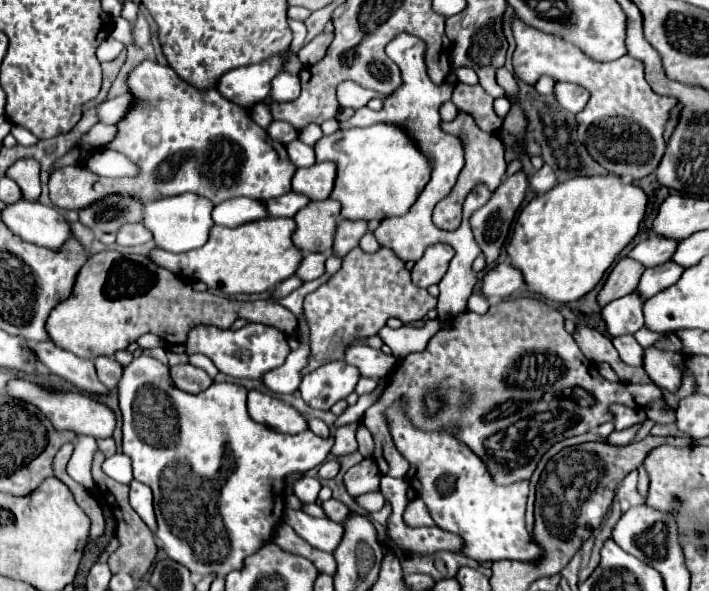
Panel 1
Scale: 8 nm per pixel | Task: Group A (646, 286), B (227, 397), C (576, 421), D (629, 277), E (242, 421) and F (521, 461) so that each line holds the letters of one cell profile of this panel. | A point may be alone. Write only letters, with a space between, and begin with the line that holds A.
A
B E
C F
D

